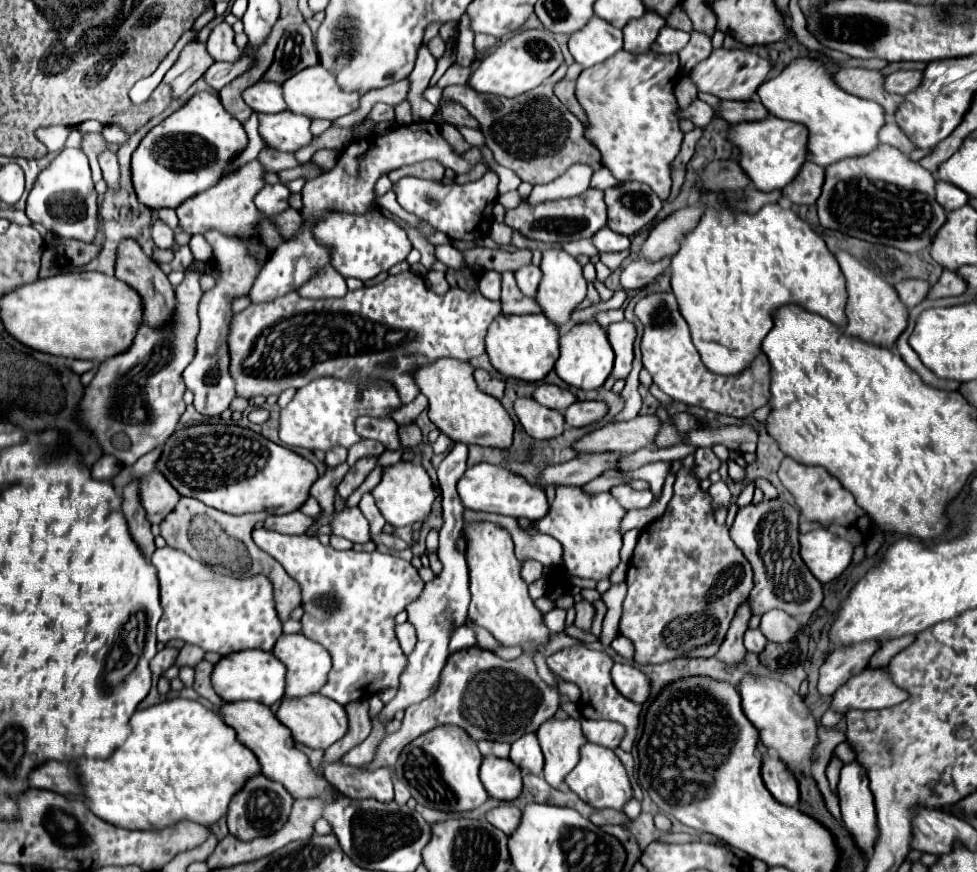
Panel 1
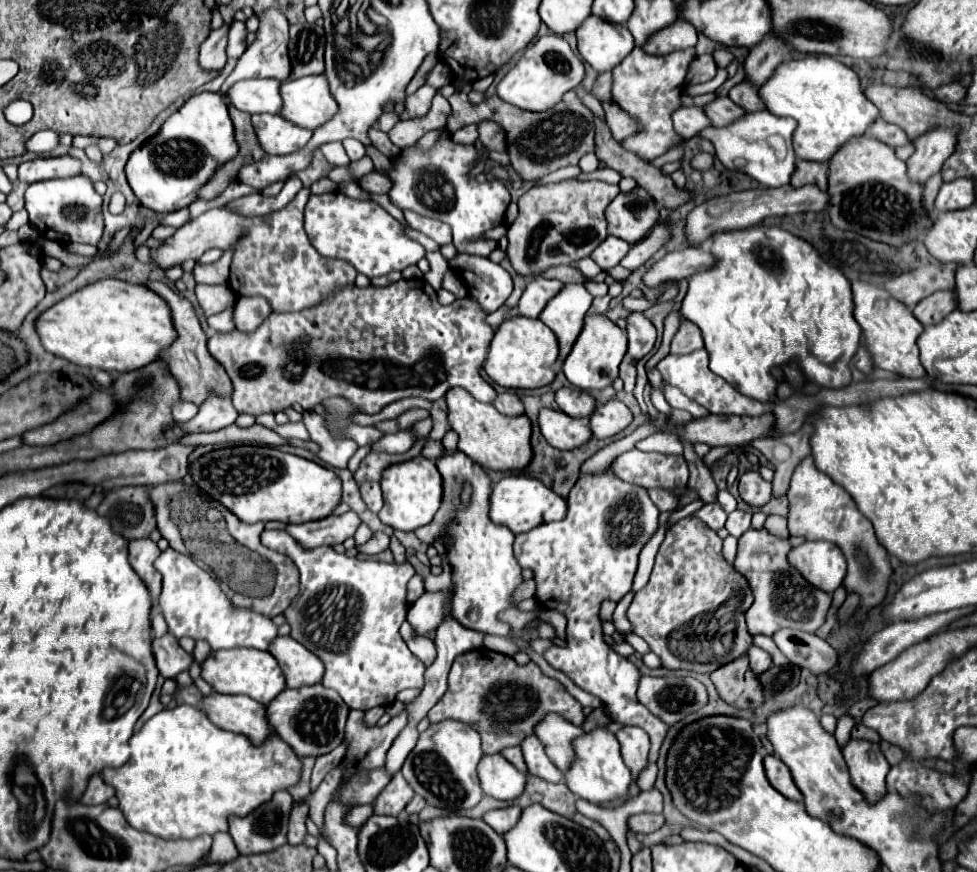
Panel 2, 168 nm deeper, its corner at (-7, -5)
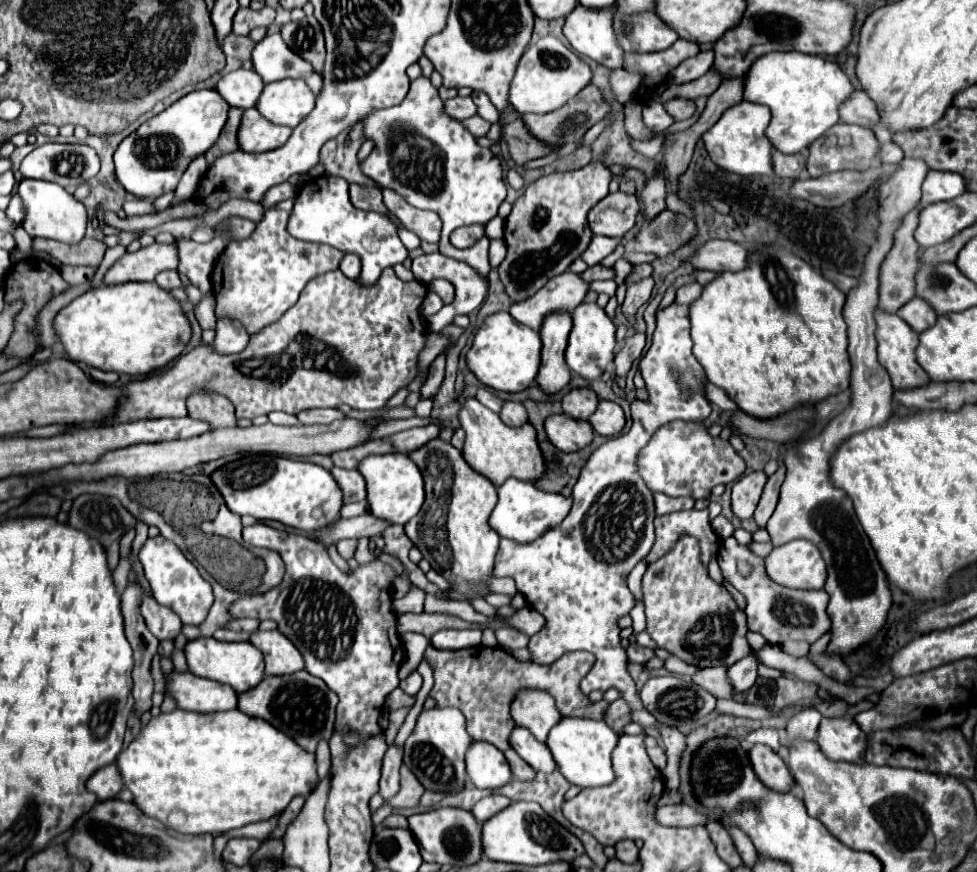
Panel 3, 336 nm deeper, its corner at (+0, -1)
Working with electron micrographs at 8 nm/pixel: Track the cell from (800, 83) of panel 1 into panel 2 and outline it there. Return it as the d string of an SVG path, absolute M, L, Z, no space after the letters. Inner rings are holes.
M831 56L781 62L775 74L761 86L759 96L771 114L797 120L793 148L801 160L829 162L843 144L865 136L869 126L879 118L879 108L863 96L859 76Z

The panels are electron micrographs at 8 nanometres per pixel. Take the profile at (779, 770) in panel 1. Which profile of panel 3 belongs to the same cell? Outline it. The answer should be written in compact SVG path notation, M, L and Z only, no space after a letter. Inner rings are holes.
M754 744L748 750L750 762L752 762L752 770L756 772L756 776L760 776L760 782L776 792L788 792L792 786L792 774L786 766L786 762L782 760L780 754L772 752L768 746L764 744Z

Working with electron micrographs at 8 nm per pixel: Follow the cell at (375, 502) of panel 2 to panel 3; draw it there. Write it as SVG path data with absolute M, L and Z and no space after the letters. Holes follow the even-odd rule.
M334 466L330 472L332 472L334 480L338 482L338 486L342 488L346 504L360 502L366 498L366 484L364 484L364 478L358 470L344 470L344 468Z

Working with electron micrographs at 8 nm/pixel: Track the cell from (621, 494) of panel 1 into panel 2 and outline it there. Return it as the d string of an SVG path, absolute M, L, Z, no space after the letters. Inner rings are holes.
M651 488L651 490L647 490L647 492L649 492L651 502L659 508L659 512L677 508L677 500L679 500L679 496L673 496L673 494L669 494L667 490L659 490L659 488Z

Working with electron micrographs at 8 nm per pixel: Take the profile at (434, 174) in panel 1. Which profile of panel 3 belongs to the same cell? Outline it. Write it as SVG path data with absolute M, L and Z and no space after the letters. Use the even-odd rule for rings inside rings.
M472 116L472 118L464 120L462 124L464 124L474 136L486 136L488 130L490 130L490 122L486 122L486 120L480 118L480 116Z

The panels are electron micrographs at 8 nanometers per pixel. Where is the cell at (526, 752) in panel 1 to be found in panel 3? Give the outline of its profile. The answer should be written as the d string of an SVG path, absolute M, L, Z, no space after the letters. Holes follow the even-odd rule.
M514 728L510 734L510 746L518 752L518 756L522 760L526 760L536 772L544 772L550 774L552 770L556 770L556 762L548 750L548 746L544 742L536 742L536 738L532 736L530 730L524 728Z

